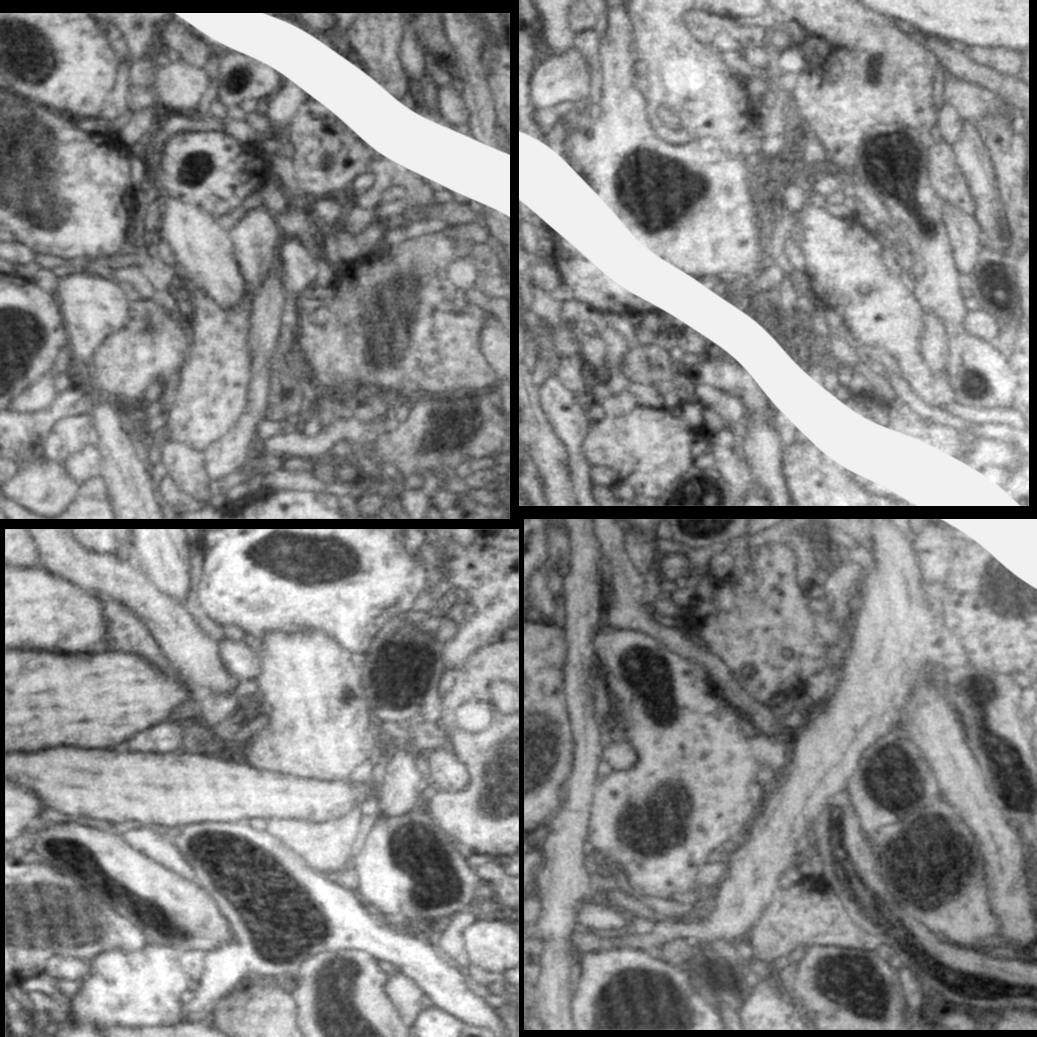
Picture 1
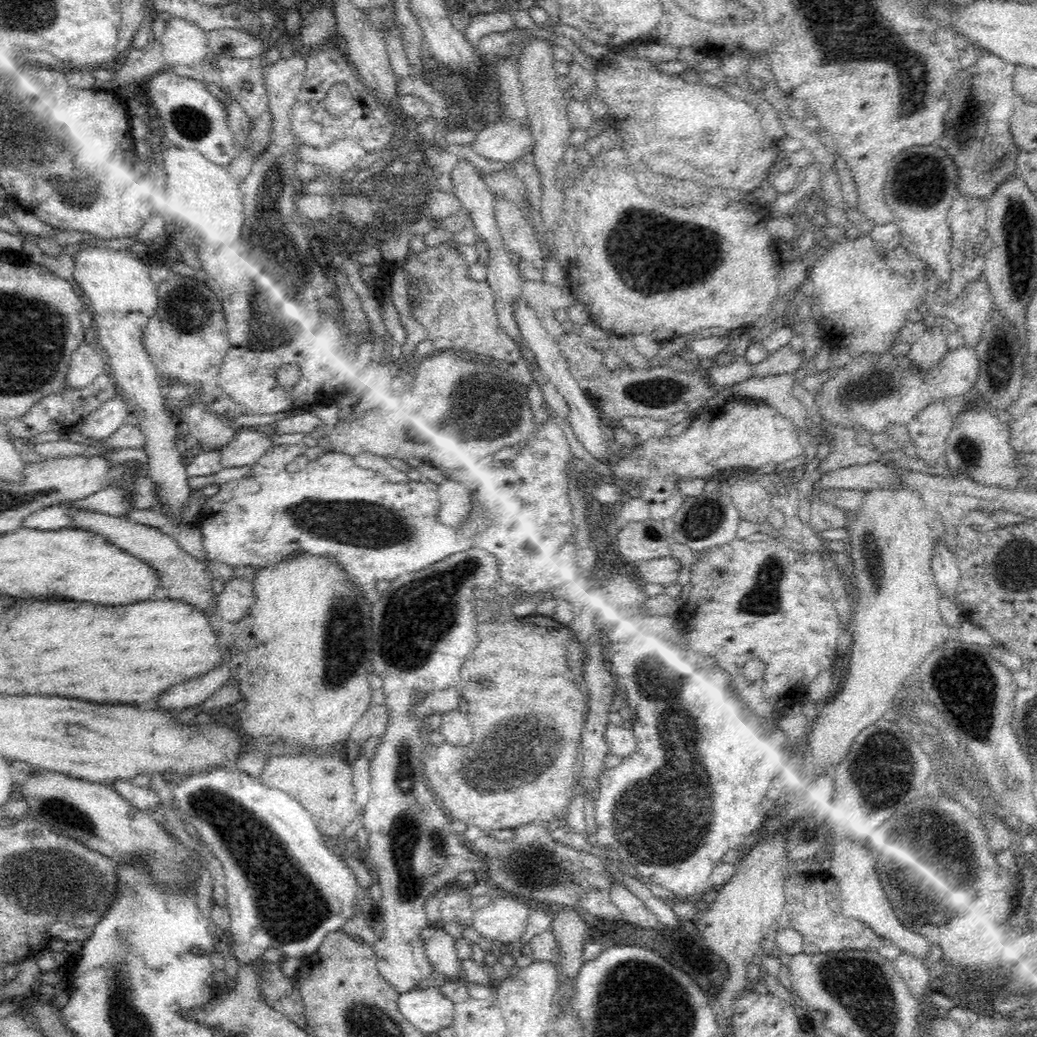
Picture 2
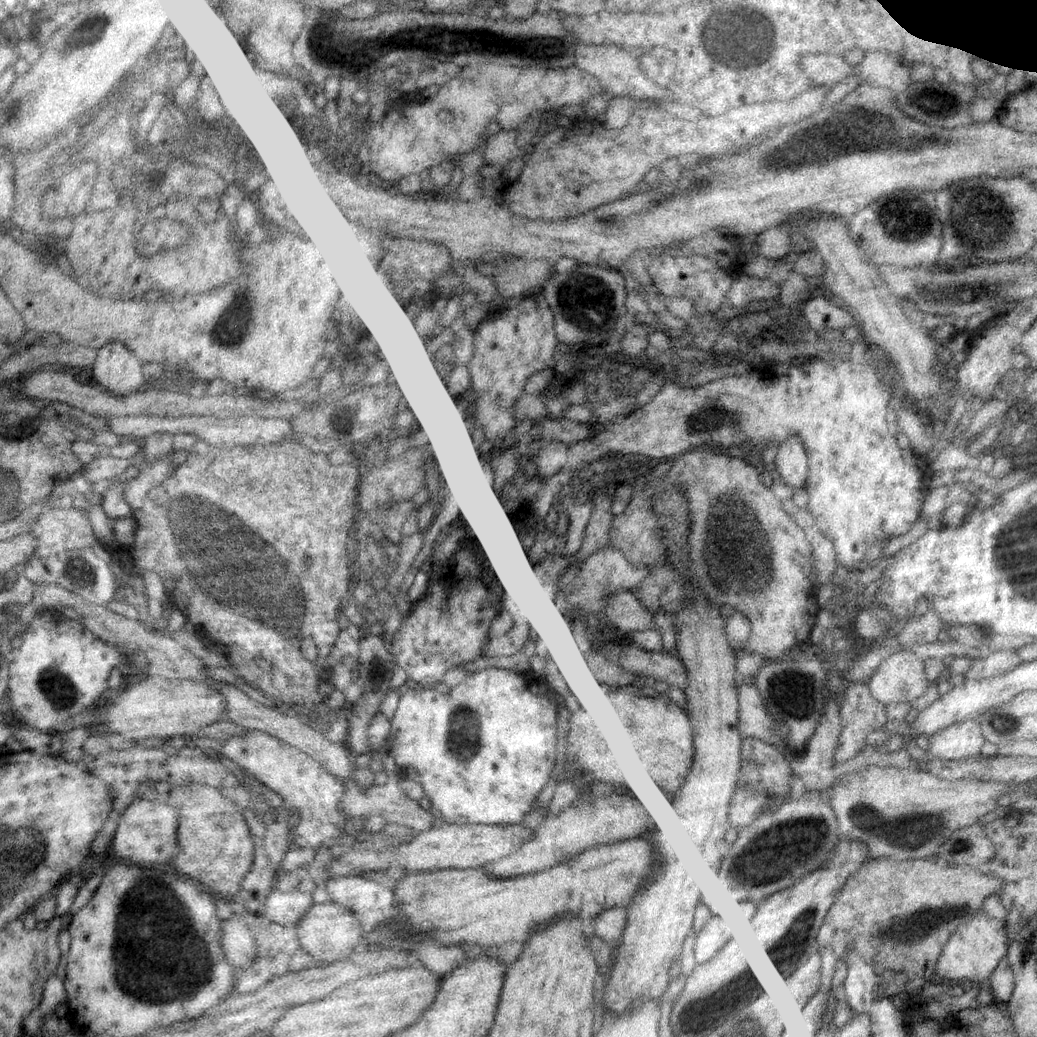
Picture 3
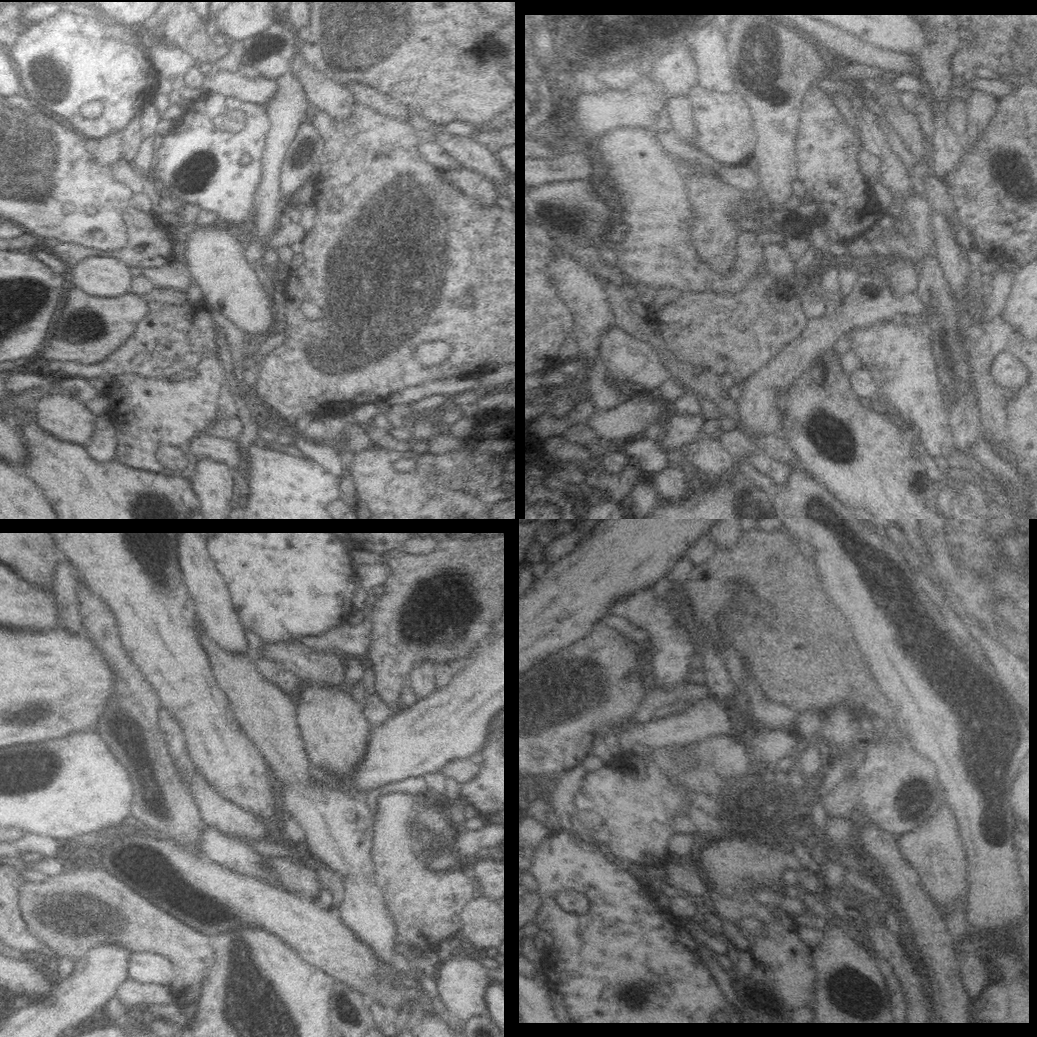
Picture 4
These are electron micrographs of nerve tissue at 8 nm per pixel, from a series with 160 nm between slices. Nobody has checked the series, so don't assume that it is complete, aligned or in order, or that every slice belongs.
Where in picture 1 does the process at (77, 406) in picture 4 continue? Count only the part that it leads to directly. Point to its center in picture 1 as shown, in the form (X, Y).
(47, 489)

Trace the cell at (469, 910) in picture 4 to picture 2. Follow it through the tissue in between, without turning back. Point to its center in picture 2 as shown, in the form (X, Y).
(505, 920)

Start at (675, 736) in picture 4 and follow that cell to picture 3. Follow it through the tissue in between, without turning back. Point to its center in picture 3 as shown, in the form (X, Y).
(792, 460)

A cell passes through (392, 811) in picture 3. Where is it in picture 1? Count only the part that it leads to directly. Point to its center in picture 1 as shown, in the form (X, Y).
(186, 466)

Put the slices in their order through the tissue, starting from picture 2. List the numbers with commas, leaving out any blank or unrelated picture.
2, 1, 3, 4

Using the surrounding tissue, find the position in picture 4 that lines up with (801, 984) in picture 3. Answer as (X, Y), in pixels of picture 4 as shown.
(176, 948)

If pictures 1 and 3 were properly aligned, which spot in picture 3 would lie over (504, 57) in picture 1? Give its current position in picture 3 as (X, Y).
(57, 425)

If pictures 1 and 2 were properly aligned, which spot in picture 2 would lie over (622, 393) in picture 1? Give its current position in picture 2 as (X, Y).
(636, 416)

